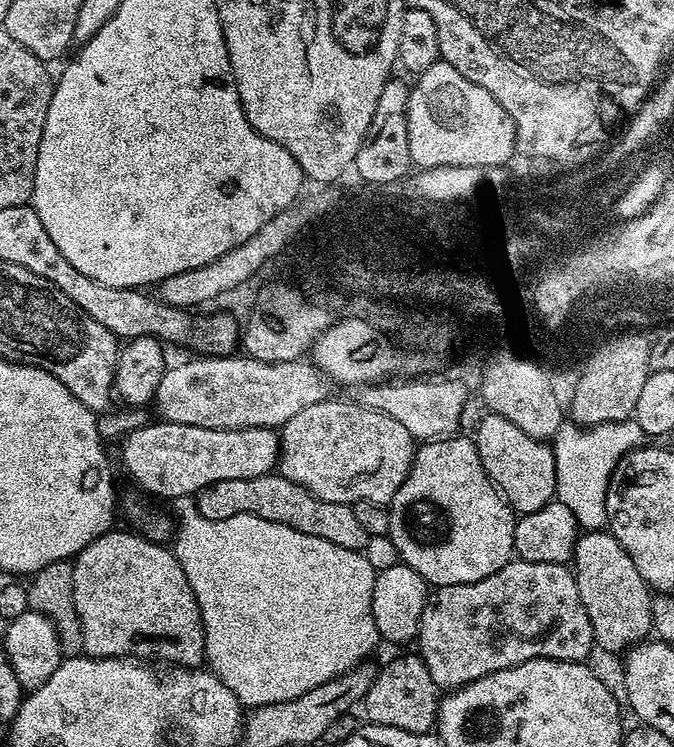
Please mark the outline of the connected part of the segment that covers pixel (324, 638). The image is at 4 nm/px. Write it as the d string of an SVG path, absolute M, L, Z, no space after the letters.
M184 498L179 501L179 504L180 517L177 518L176 524L174 520L174 532L176 528L176 544L174 543L174 551L178 558L178 562L182 566L182 570L186 574L186 578L190 582L190 590L194 590L194 598L198 602L200 613L202 614L202 626L204 627L204 659L210 671L226 686L230 686L230 690L239 698L241 705L247 706L249 709L254 709L257 708L259 704L290 702L302 694L306 694L306 690L314 690L314 686L322 686L322 682L330 682L334 678L346 674L351 668L355 668L358 664L365 663L365 661L371 657L368 655L375 650L376 644L379 645L381 643L380 635L378 634L378 626L374 626L374 614L372 613L372 595L374 594L376 572L370 566L370 562L366 562L363 552L342 550L342 546L334 546L334 542L326 542L326 538L314 538L314 534L302 534L302 530L294 530L290 526L282 526L278 522L270 522L266 518L258 518L254 514L234 514L234 518L211 520L210 518L202 518L202 514L196 509L195 499Z

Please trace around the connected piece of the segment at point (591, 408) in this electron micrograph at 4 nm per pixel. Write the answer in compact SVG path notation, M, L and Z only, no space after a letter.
M630 337L608 344L603 351L597 352L595 359L588 364L578 393L570 396L572 416L576 419L573 421L580 426L591 426L629 419L636 411L638 393L642 390L650 371L648 362L651 349L645 348L644 340Z

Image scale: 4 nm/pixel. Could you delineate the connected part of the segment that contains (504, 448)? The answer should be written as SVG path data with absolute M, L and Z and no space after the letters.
M484 414L474 431L476 449L482 466L492 483L500 489L500 495L508 501L517 514L542 510L553 503L556 494L556 459L545 441L535 440L514 422L501 416Z

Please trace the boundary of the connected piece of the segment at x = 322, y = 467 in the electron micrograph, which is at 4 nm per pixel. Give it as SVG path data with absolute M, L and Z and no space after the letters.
M329 398L314 402L314 406L306 406L279 429L279 475L298 482L326 502L354 505L365 500L387 505L412 465L412 435L390 414L348 400Z

